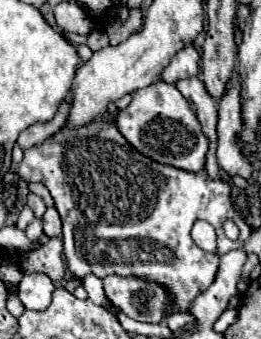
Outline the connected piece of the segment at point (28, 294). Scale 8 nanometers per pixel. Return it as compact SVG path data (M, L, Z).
M24 274L18 284L18 298L26 310L46 310L50 306L54 284L46 274Z

